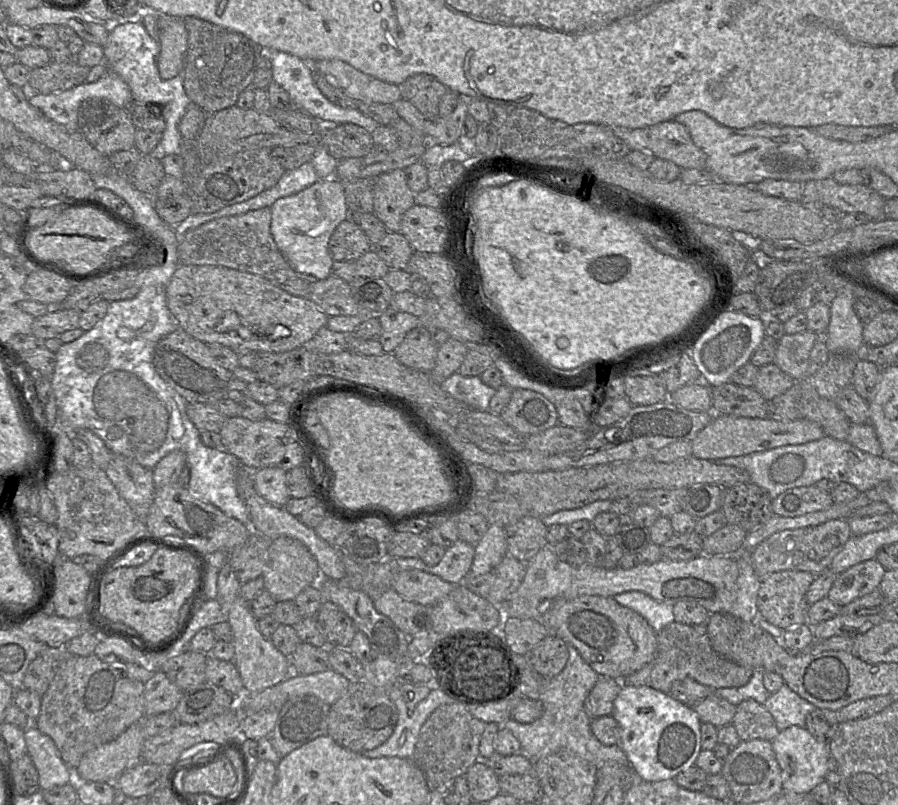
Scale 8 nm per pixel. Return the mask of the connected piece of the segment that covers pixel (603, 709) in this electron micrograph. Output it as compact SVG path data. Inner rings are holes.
M600 677L585 700L585 710L591 718L612 715L614 700L622 683L610 677Z

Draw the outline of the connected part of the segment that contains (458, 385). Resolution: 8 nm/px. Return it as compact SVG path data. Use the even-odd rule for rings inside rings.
M455 372L440 384L442 390L472 409L488 411L489 402L496 392L483 383L480 376L463 376Z

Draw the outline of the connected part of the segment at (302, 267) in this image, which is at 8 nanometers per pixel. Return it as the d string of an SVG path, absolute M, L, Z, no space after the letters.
M337 178L319 179L293 195L277 199L270 210L272 237L290 266L317 280L328 278L334 263L329 252L330 237L336 227L349 218L344 183Z

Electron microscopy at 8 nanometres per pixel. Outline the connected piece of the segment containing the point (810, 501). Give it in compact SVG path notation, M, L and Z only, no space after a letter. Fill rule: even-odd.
M815 485L788 489L772 499L773 515L797 517L828 508L833 503L829 492L819 490Z

